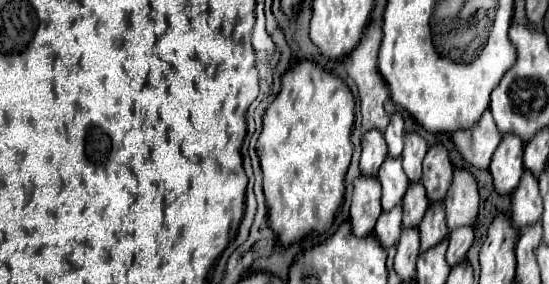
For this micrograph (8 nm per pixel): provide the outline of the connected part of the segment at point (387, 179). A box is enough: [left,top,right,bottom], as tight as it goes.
[377,156,409,210]

